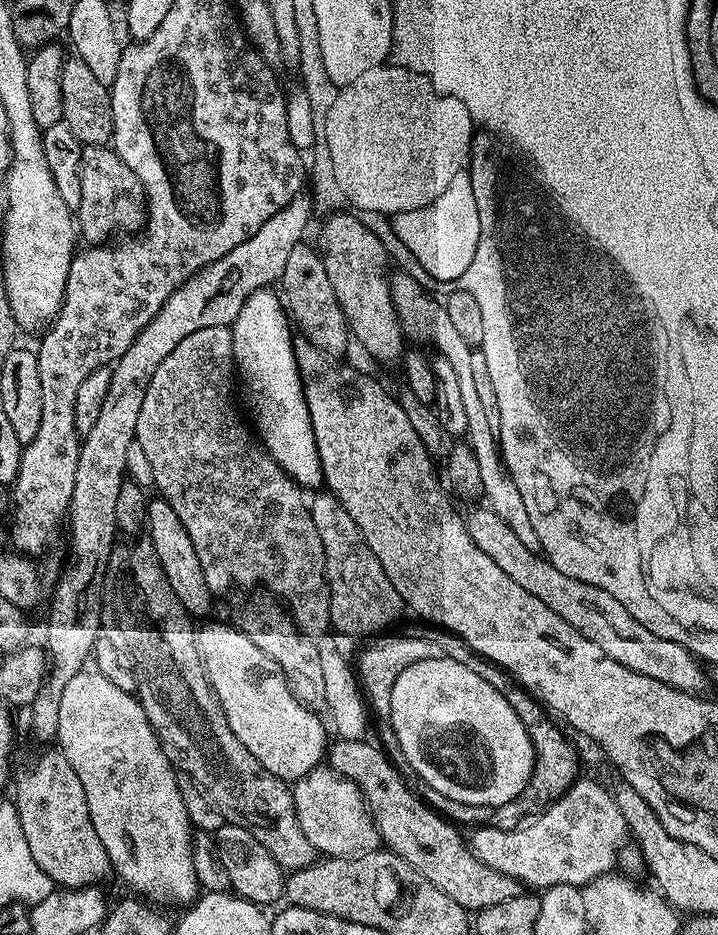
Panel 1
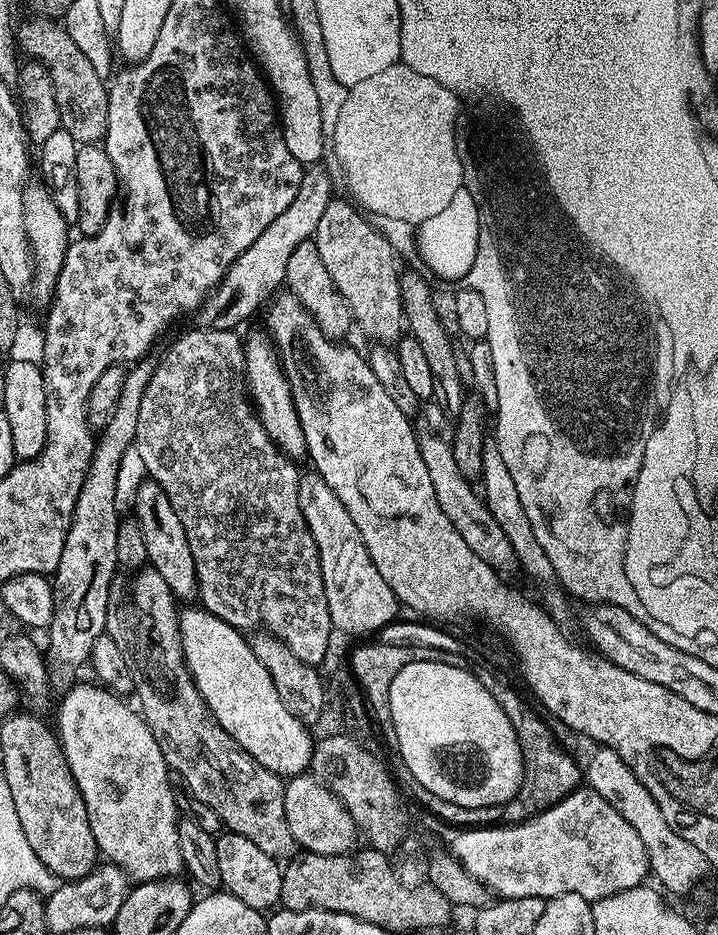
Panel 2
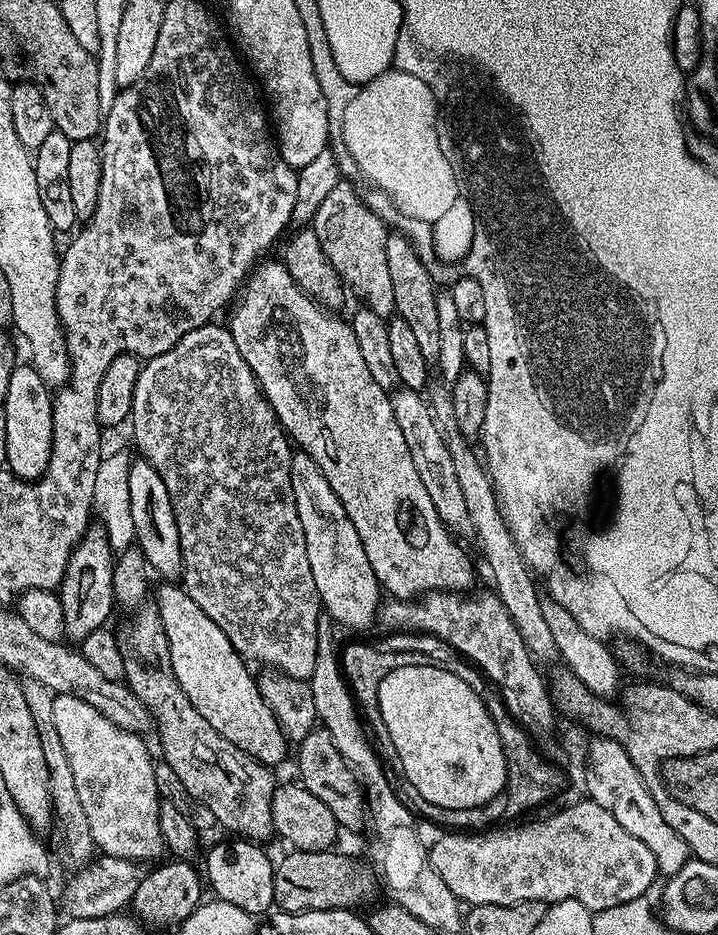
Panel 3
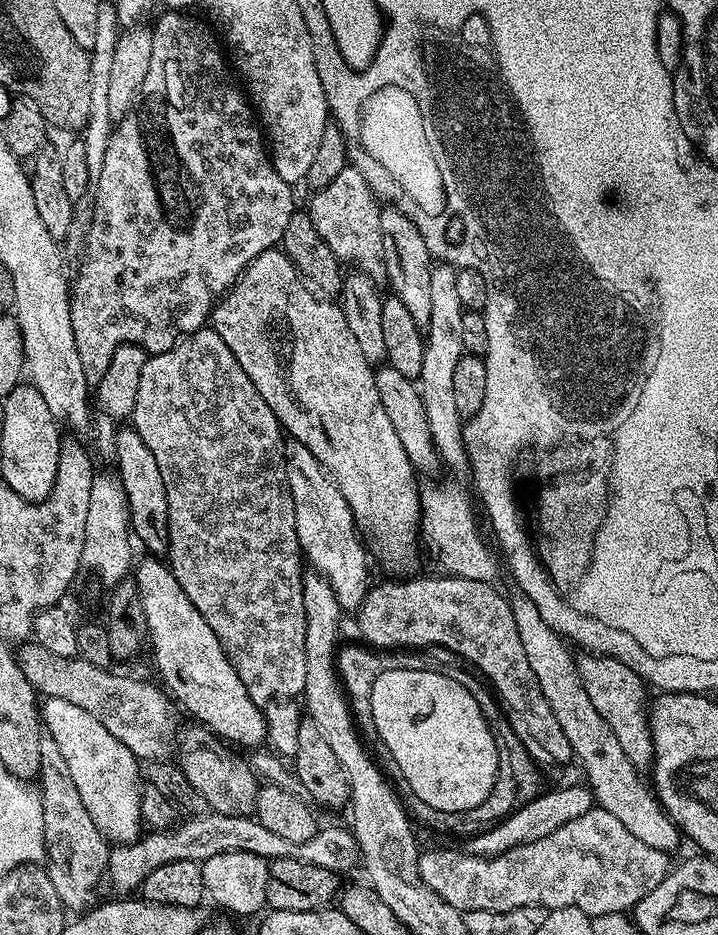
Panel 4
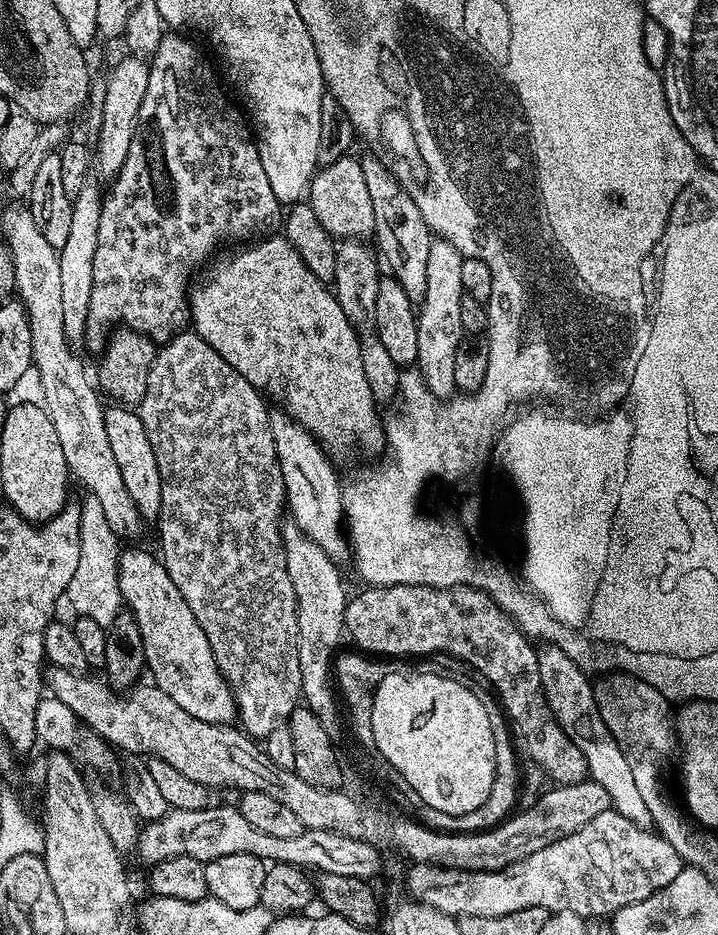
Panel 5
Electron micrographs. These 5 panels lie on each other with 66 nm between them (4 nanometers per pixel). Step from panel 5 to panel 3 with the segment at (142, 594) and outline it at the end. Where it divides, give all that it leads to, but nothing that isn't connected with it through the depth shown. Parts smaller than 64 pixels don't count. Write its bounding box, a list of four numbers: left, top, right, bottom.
[154,582,290,766]

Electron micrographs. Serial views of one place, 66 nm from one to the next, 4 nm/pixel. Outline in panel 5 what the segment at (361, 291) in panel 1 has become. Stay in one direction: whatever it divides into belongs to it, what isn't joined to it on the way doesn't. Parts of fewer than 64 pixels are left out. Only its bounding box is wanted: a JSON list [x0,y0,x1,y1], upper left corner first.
[307,155,376,240]

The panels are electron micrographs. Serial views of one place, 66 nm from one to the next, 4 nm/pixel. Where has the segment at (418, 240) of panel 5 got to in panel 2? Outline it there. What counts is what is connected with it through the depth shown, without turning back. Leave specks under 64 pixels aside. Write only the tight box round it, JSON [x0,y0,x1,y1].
[400,270,466,414]

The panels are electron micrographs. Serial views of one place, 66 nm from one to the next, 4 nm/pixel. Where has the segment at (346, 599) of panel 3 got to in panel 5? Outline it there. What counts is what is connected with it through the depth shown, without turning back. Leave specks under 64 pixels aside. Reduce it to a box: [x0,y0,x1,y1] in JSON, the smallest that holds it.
[269,410,350,562]

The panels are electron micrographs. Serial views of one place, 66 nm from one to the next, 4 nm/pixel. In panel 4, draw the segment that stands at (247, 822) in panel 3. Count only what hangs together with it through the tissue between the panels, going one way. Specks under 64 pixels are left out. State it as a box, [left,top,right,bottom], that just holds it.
[178,726,258,816]

